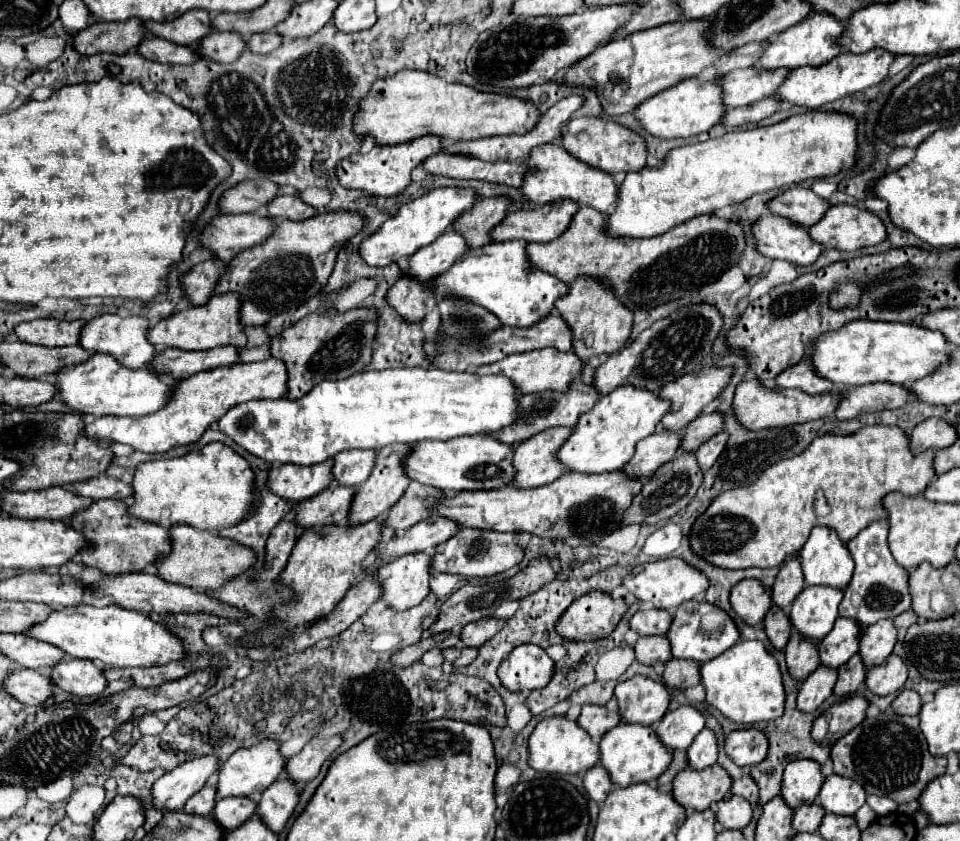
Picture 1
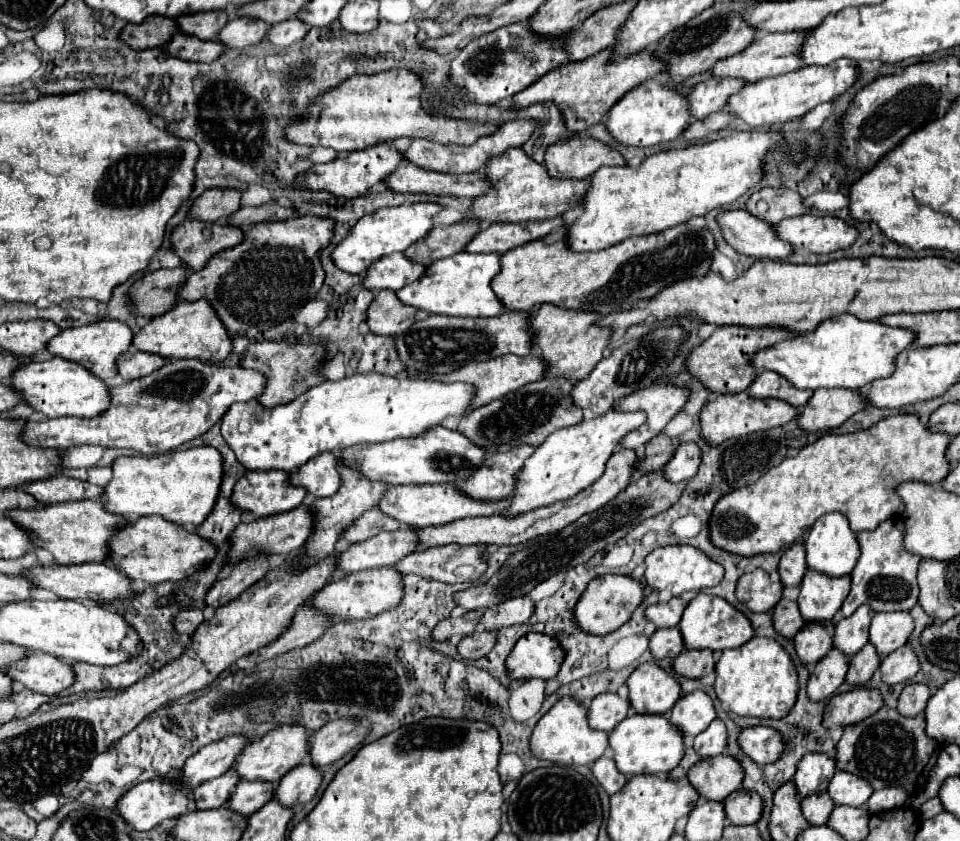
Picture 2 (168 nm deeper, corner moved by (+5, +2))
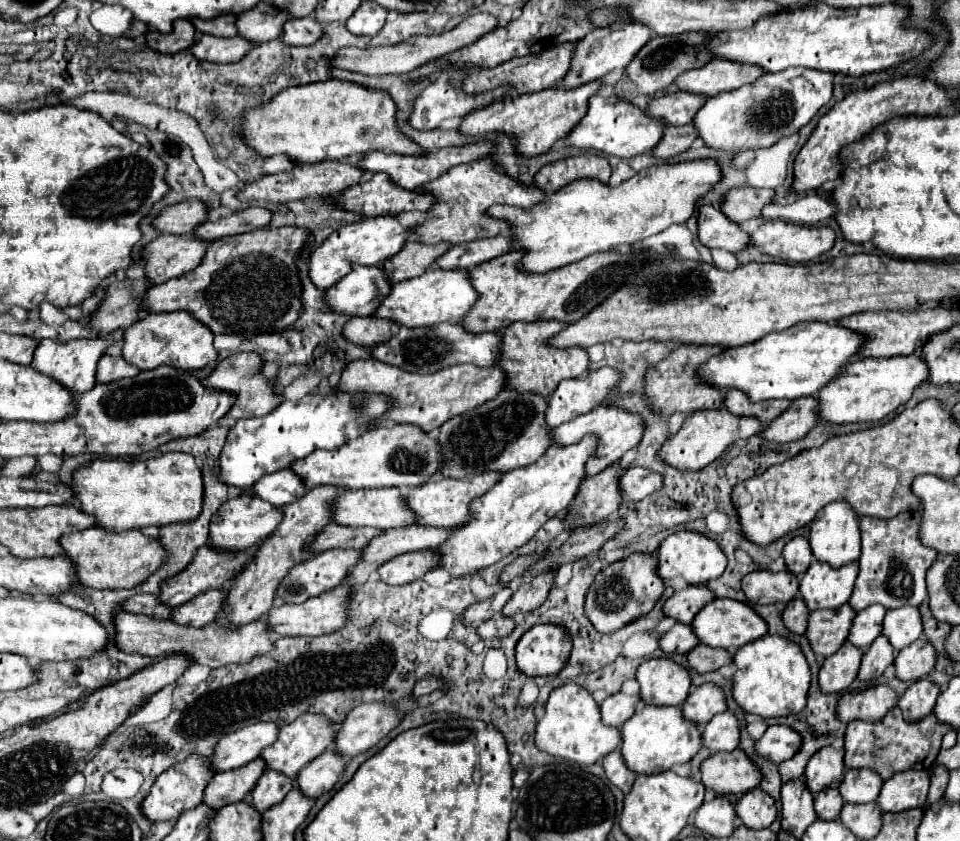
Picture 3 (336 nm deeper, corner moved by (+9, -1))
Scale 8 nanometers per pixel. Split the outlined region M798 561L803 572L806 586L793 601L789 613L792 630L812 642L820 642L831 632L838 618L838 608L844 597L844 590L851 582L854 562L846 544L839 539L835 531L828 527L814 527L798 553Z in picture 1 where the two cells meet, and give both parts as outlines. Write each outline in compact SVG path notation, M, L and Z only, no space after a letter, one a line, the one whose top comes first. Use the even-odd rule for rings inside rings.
M814 527L798 553L798 561L803 572L806 586L832 587L834 590L845 590L854 573L854 562L846 544L839 539L835 531L828 527Z
M805 586L796 595L788 616L792 630L809 641L820 642L833 629L843 597L844 590Z

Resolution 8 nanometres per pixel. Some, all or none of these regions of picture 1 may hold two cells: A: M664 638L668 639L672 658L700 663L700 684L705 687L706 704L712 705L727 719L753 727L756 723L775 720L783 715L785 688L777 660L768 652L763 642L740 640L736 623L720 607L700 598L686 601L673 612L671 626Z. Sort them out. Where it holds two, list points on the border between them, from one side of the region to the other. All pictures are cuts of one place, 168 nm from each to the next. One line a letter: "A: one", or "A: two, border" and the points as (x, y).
A: two, border (740, 640), (717, 656), (700, 664)

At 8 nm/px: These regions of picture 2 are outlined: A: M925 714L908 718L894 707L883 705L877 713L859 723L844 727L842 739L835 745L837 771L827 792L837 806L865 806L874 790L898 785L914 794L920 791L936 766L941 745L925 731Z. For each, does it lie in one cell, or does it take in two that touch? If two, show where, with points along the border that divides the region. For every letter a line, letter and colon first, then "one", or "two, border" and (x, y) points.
A: two, border (837, 770), (845, 770), (861, 776), (875, 789)

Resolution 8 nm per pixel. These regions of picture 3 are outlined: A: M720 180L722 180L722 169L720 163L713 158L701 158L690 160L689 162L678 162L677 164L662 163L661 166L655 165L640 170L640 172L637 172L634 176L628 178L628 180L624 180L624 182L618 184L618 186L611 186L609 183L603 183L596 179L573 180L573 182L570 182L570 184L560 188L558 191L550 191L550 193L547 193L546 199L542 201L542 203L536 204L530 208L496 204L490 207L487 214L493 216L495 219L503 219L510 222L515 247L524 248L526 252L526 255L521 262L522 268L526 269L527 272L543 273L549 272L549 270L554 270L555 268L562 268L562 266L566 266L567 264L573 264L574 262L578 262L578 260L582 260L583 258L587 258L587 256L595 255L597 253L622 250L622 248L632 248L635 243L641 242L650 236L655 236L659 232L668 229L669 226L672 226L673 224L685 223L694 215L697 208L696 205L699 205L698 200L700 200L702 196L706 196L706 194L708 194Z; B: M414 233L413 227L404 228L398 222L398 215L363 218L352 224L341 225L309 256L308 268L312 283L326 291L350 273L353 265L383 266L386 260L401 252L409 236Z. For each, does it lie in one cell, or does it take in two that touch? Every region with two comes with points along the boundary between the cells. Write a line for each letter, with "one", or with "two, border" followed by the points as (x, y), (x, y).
A: one
B: one

